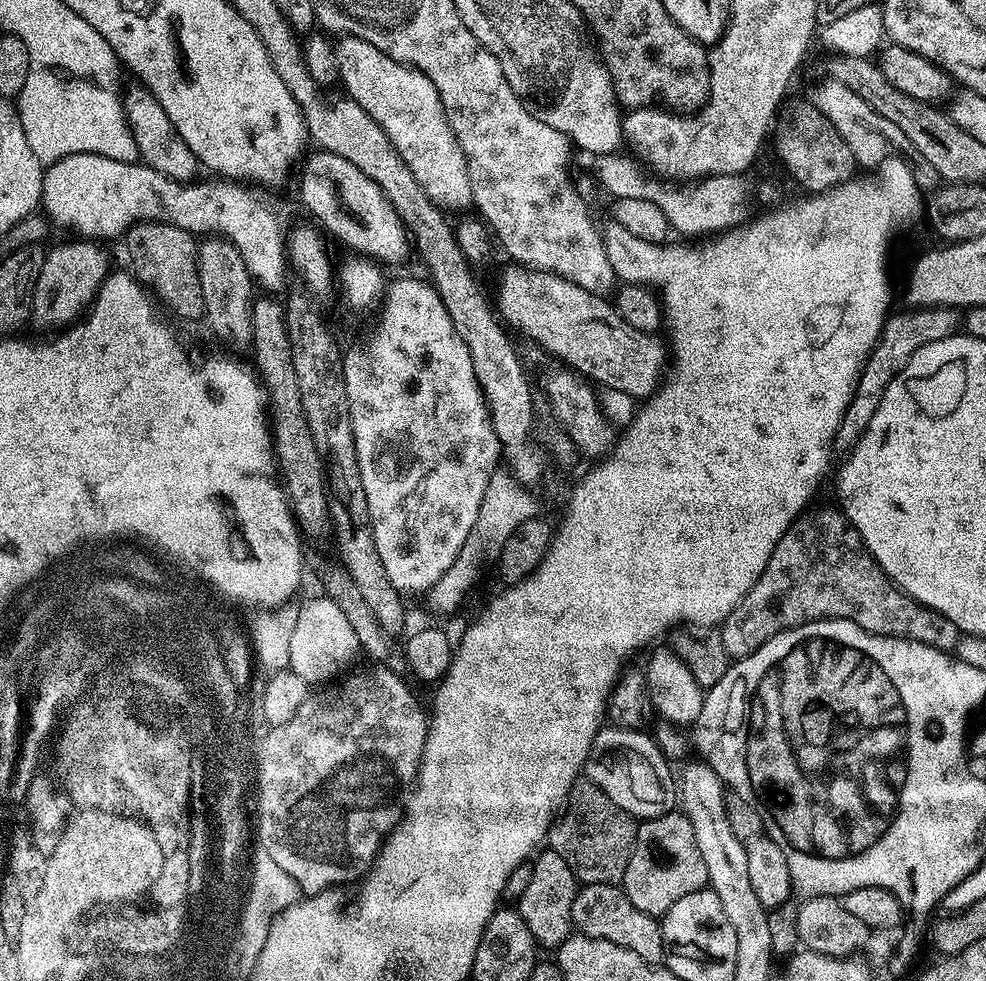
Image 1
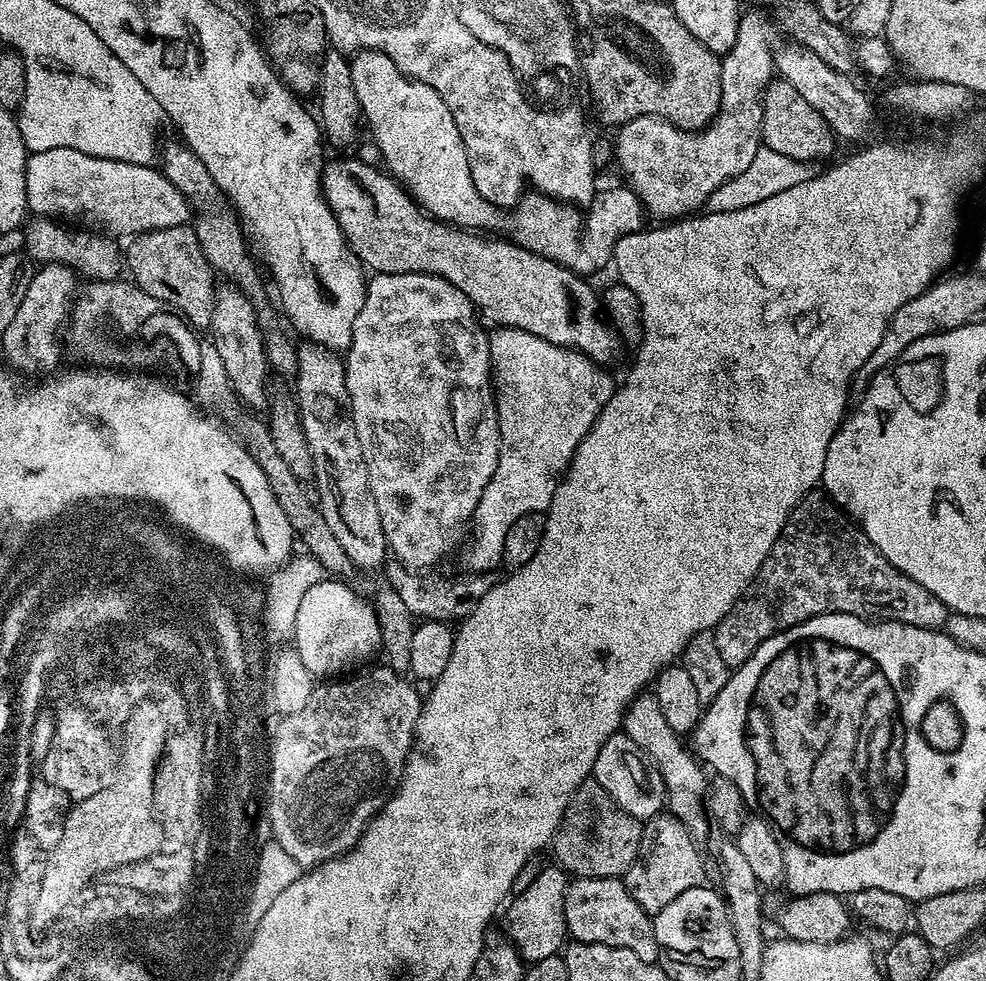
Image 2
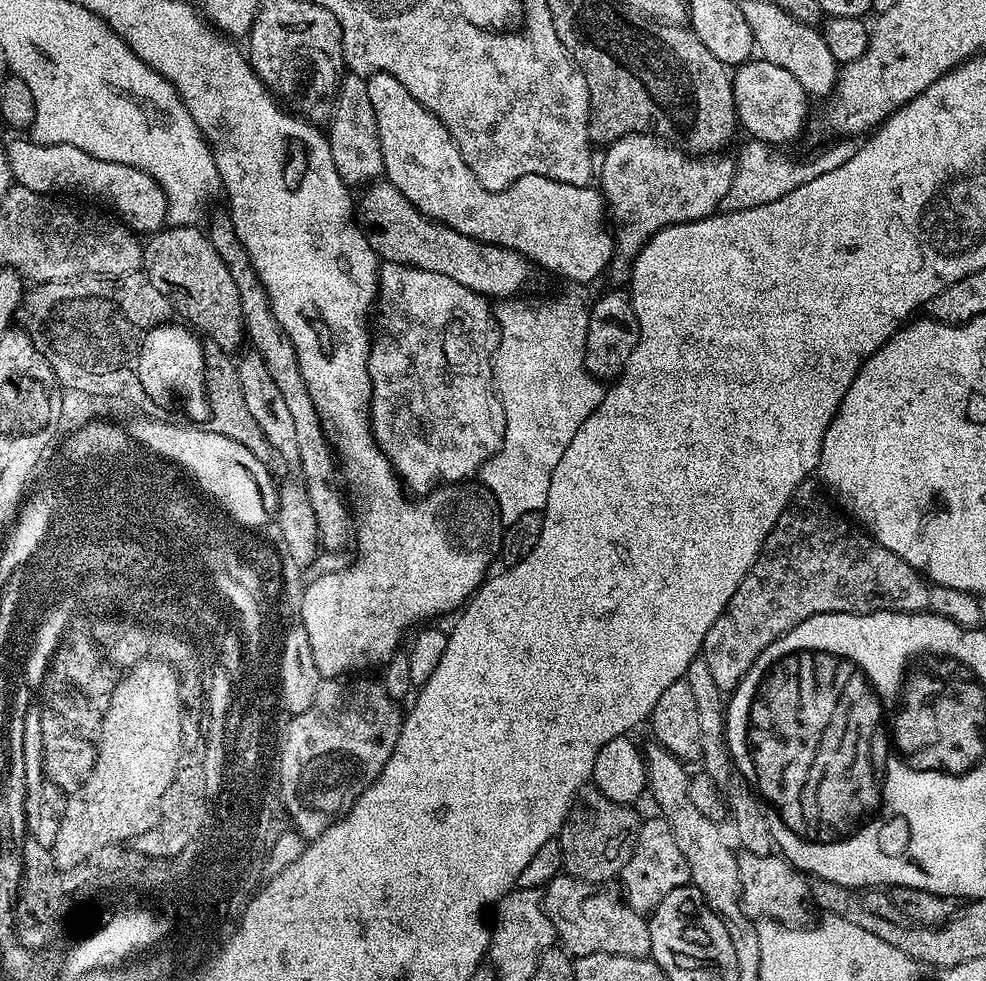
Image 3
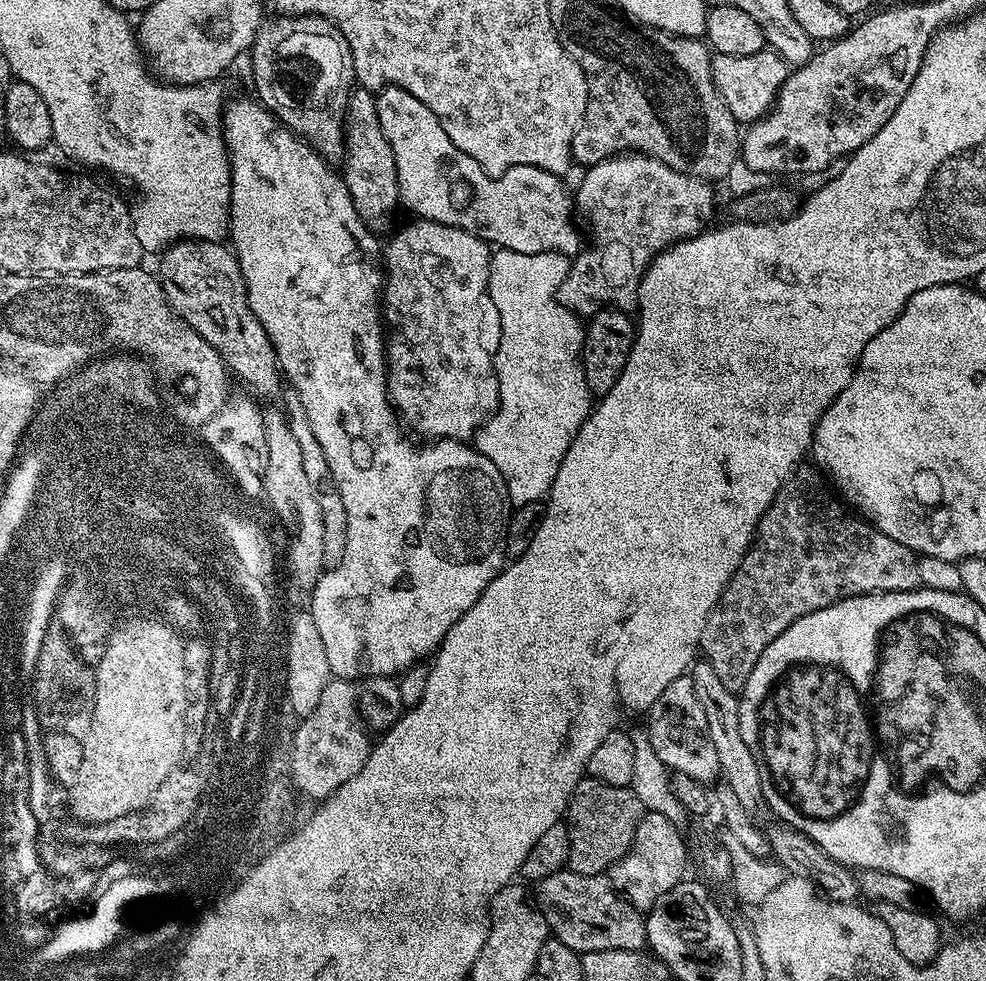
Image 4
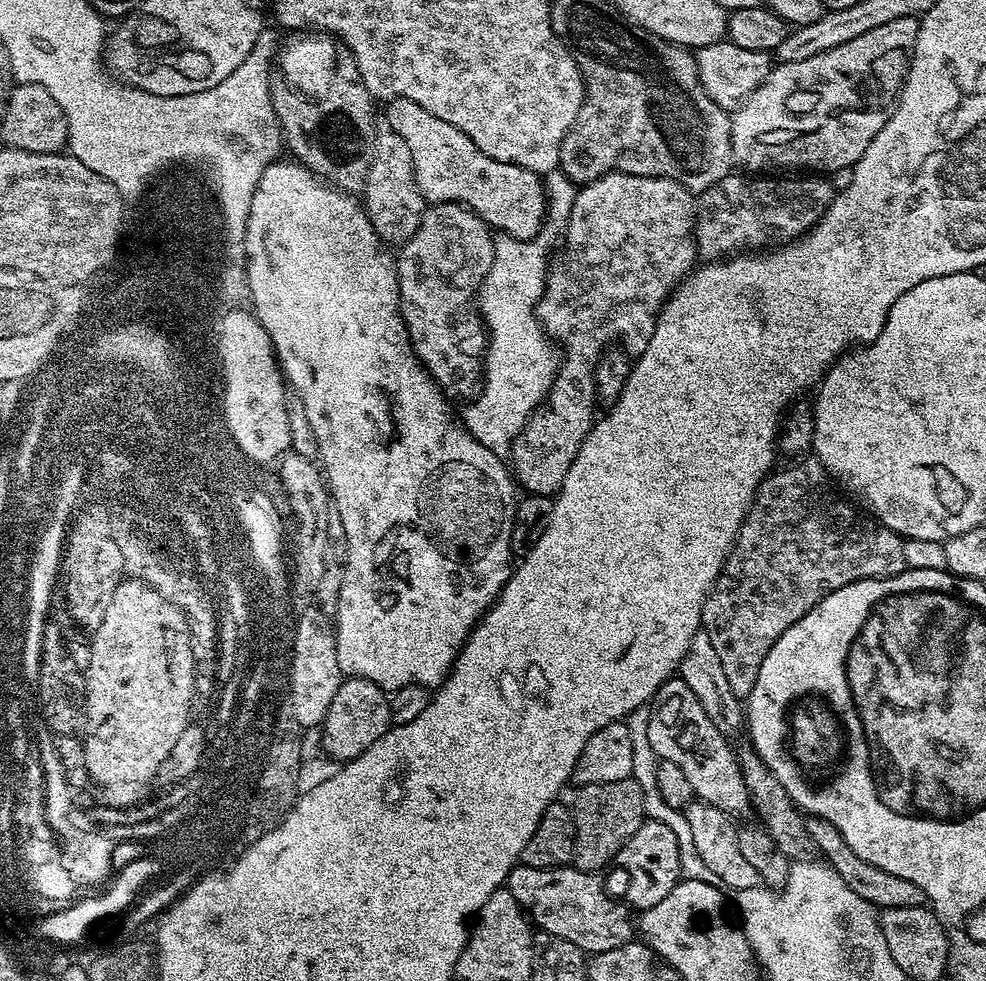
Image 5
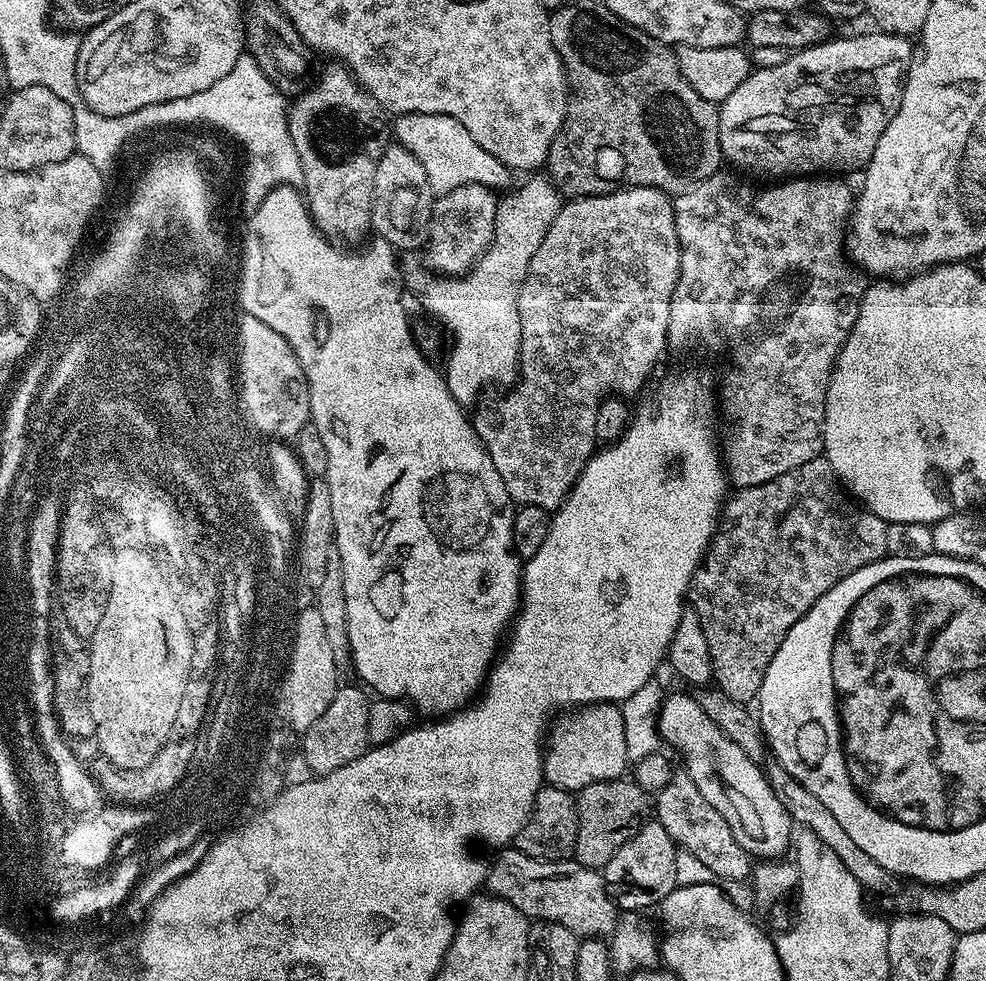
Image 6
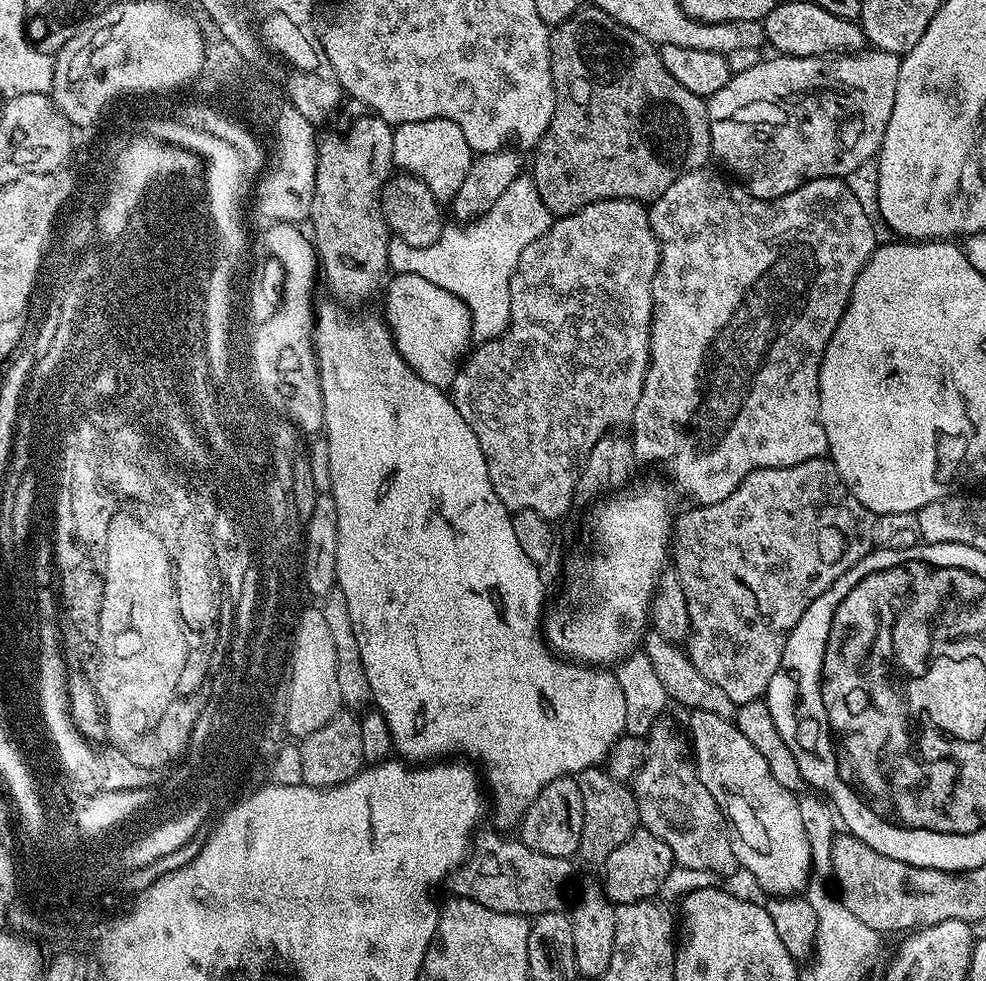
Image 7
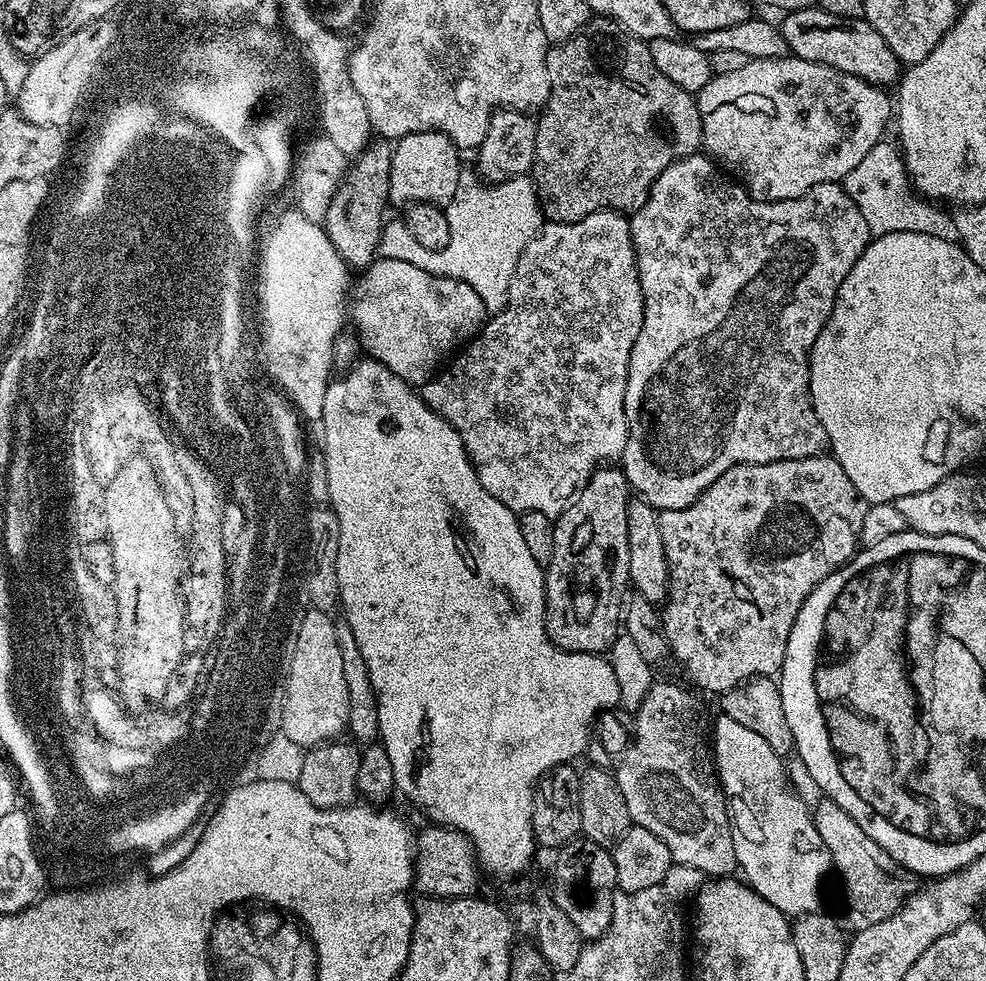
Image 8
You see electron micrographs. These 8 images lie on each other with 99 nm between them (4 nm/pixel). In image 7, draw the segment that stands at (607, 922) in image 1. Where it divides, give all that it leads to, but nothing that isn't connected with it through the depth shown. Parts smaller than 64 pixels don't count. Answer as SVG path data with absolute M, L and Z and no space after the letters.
M499 831L483 832L475 837L468 859L455 868L446 881L452 896L470 898L502 914L529 918L559 912L565 907L564 891L572 880L573 861L569 857L538 854L538 850L530 850L519 839L507 840L499 836L504 835Z

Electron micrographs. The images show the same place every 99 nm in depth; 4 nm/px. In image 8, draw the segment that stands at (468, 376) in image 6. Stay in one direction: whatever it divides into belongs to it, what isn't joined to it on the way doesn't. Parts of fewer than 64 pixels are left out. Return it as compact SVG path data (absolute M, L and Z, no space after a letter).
M461 171L458 190L444 208L446 222L450 222L450 242L446 242L442 250L427 251L426 246L421 245L410 235L410 230L407 230L403 219L396 218L385 221L384 228L380 232L377 253L381 259L410 262L435 276L449 276L474 286L474 290L478 290L478 298L482 298L485 309L495 314L507 306L510 282L516 273L518 258L522 258L522 250L526 250L528 243L535 238L545 223L545 218L540 211L540 199L536 197L536 185L527 175L516 176L513 180L481 182L477 173L472 172Z

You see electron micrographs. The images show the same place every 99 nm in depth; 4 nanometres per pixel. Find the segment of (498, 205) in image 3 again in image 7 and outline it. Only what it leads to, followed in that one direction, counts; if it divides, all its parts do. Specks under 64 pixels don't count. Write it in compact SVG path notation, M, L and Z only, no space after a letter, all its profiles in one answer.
M430 118L422 122L406 122L395 125L393 165L401 173L417 176L441 202L451 202L454 194L462 186L462 178L470 170L474 153L470 142L466 142L466 134L462 134L458 122L450 122L446 118Z

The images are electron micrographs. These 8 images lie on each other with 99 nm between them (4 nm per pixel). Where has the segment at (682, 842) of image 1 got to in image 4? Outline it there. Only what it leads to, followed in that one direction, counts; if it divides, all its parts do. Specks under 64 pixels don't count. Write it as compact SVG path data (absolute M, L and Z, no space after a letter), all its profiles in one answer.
M645 811L642 822L638 822L638 830L634 834L634 842L630 850L617 864L610 869L610 879L613 888L619 890L636 908L647 910L655 906L674 886L678 886L685 879L688 868L688 848L684 845L683 831L670 819L664 818L662 814Z

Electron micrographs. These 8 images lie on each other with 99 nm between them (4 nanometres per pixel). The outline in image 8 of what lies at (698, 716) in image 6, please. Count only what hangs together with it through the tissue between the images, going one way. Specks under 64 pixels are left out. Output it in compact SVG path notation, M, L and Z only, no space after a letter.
M720 714L710 728L710 747L716 766L716 775L720 778L720 787L724 789L728 801L728 811L732 822L734 854L739 871L749 886L770 906L789 918L804 916L810 912L821 911L820 891L824 888L824 879L833 871L832 859L818 834L816 823L812 821L813 809L804 805L804 800L792 789L788 776L784 773L785 761L754 730L734 722L734 718Z

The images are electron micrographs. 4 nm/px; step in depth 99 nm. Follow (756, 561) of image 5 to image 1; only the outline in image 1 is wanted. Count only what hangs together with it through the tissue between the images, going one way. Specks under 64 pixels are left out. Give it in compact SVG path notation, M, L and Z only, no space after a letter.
M835 511L820 512L813 520L801 519L789 528L778 546L774 546L774 554L770 554L770 562L766 562L766 570L762 570L758 582L754 582L746 598L742 598L724 623L719 625L729 657L754 654L762 645L772 641L774 634L815 620L849 620L870 634L906 638L951 653L962 639L958 626L954 626L950 618L924 607L897 588L878 566L876 559L868 553L868 547L862 542L858 530L844 517L843 511Z

